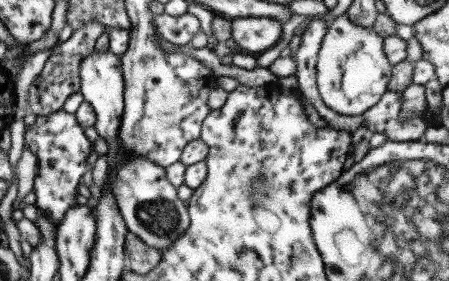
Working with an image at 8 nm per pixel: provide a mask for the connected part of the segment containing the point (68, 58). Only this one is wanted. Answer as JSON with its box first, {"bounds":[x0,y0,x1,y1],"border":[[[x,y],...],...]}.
{"bounds":[27,22,106,115],"border":[[[90,22],[82,28],[71,32],[70,36],[59,45],[56,44],[43,64],[41,72],[28,88],[27,102],[31,112],[47,115],[64,108],[65,100],[80,88],[80,61],[92,52],[96,39],[104,33],[106,27],[102,22]]]}

